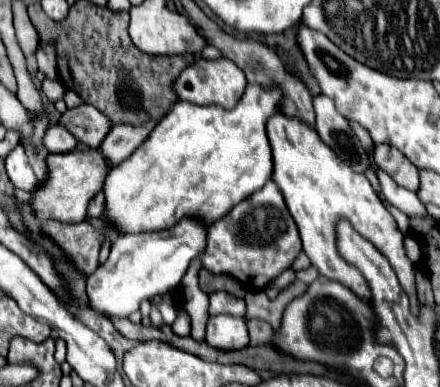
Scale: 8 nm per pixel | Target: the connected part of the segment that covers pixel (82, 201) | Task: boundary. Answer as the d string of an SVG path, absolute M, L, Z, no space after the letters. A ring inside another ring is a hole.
M72 150L64 154L48 156L48 180L34 192L32 210L40 220L60 220L60 222L82 222L86 218L88 202L104 188L104 178L108 174L108 160L100 150Z

